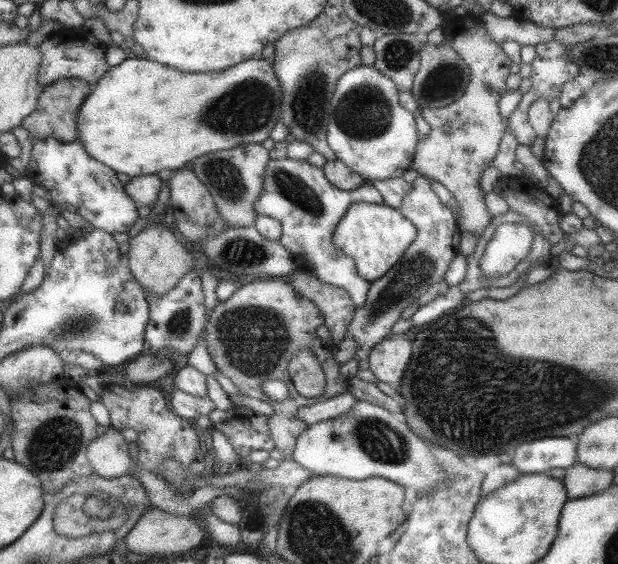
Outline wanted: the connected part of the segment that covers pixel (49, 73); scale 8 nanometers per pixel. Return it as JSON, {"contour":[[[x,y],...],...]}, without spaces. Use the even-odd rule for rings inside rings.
{"contour":[[[68,37],[68,39],[49,39],[46,38],[40,45],[40,67],[38,68],[38,83],[41,87],[50,85],[56,79],[78,78],[86,81],[93,87],[102,77],[102,74],[108,71],[108,64],[102,53],[102,45],[100,43],[90,43],[82,37]]]}

